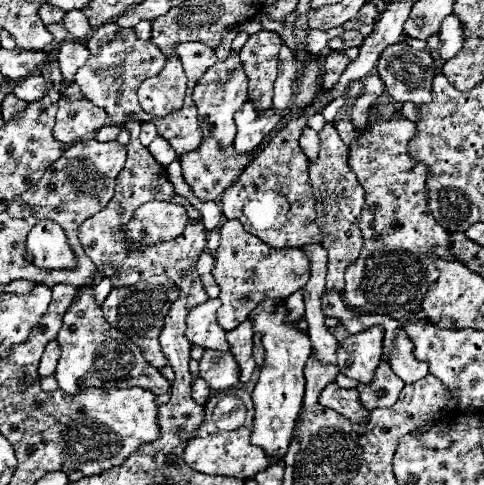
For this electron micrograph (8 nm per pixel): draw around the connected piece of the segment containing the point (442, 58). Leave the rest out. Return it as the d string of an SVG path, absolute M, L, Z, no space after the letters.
M450 14L444 18L442 26L440 26L440 46L438 46L438 58L432 62L432 66L436 70L440 70L444 66L444 62L448 62L460 48L462 48L462 42L464 42L464 30L462 30L462 24L460 20Z

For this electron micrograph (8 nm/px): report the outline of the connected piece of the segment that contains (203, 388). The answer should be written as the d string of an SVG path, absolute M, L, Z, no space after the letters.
M196 378L194 380L194 384L192 384L192 396L194 396L196 404L200 404L200 406L204 406L208 402L210 388L208 388L208 384L202 378Z

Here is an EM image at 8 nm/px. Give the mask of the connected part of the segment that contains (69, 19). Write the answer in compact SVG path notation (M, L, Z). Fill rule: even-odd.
M70 10L70 12L66 12L66 16L64 16L62 22L64 22L64 26L68 28L70 36L76 38L76 40L86 40L88 34L90 34L90 30L92 30L92 26L88 24L86 16L84 16L80 10Z

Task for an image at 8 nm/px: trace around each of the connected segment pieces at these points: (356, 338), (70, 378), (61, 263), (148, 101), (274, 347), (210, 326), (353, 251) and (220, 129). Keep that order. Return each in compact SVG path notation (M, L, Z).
M372 326L342 340L338 346L338 366L342 374L362 384L372 382L374 370L382 358L382 338L384 328Z
M82 288L78 298L70 304L68 312L64 314L58 344L62 352L54 376L58 380L58 386L68 394L78 394L80 390L90 386L96 388L140 386L144 390L150 390L152 394L164 394L170 390L170 382L160 374L160 370L156 370L144 360L140 348L104 320L92 288Z
M39 221L28 234L26 248L33 255L34 264L42 270L76 268L76 258L66 240L66 234L54 221Z
M166 64L164 70L154 76L144 80L138 88L138 98L140 106L144 112L150 112L154 116L166 116L168 112L176 112L184 100L186 92L186 74L182 68L176 64Z
M264 300L258 304L250 318L254 332L262 332L262 344L266 350L264 364L260 368L260 378L252 392L254 400L254 426L250 442L254 446L264 448L272 462L284 458L290 442L292 432L302 410L302 396L304 396L304 364L312 352L312 344L306 332L296 330L296 324L286 322L286 306L282 300Z
M206 300L204 304L194 306L186 316L186 338L192 344L202 348L228 352L226 332L216 322L216 310L220 308L220 300Z
M326 124L320 132L320 152L316 162L310 162L310 190L316 200L316 216L318 228L322 230L322 246L328 250L328 274L326 288L344 290L344 272L346 266L360 256L362 250L362 234L358 228L360 210L364 206L364 190L356 180L356 174L348 168L348 146L340 140L334 124Z
M232 52L224 62L216 62L208 72L202 76L202 80L194 88L194 102L198 106L198 120L202 126L204 136L216 136L220 144L230 146L236 134L234 124L234 112L240 110L240 106L248 100L248 76L242 68L242 62L236 52Z

